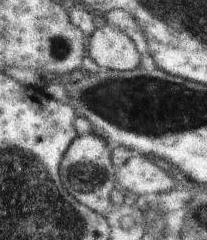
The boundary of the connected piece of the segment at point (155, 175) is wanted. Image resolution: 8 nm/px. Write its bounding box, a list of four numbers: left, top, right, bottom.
[117,152,175,197]

